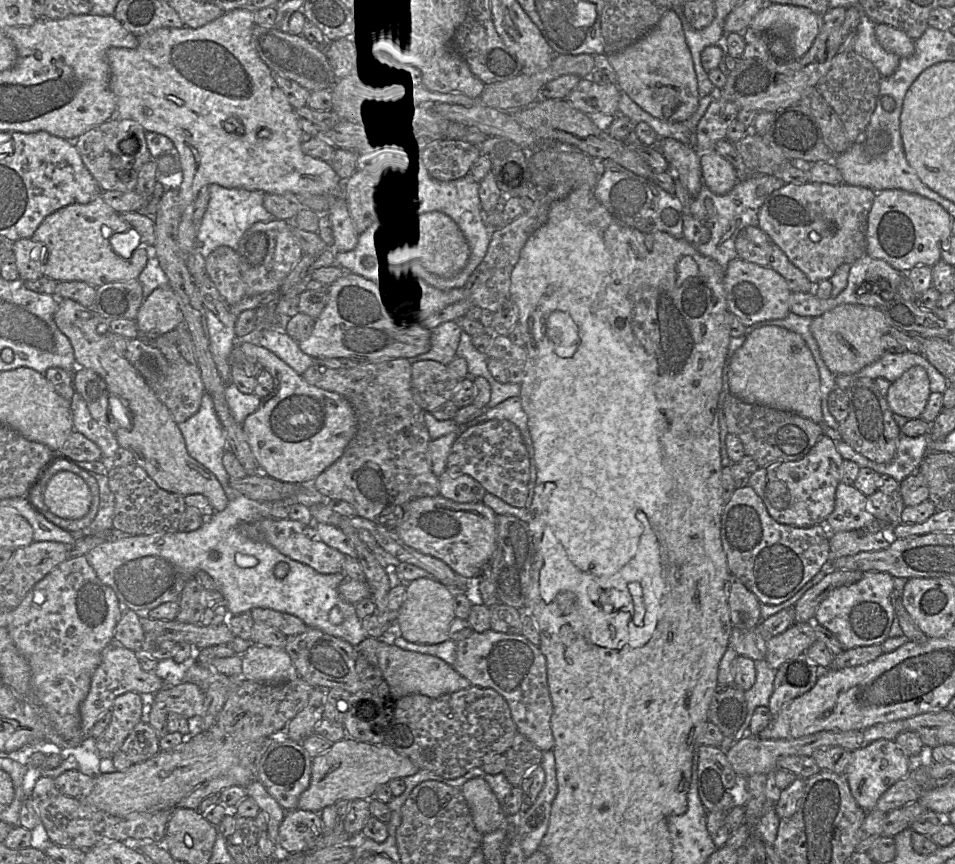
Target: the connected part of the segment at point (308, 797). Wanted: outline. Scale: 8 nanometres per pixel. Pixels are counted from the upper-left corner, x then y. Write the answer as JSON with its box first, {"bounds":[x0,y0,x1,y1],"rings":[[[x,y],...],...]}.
{"bounds":[296,738,420,813],"rings":[[[350,738],[331,743],[324,753],[311,759],[310,767],[309,785],[301,793],[296,809],[315,813],[339,800],[369,800],[379,786],[412,776],[420,770],[409,758],[385,743],[374,745]]]}

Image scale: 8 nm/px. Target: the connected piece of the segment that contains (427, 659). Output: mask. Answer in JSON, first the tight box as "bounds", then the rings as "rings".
{"bounds":[377,639,471,701],"rings":[[[390,639],[380,640],[381,643],[377,649],[378,665],[383,680],[389,686],[390,696],[393,700],[397,701],[409,694],[422,694],[430,698],[437,698],[471,686],[471,683],[466,678],[442,659],[401,649],[394,645]]]}

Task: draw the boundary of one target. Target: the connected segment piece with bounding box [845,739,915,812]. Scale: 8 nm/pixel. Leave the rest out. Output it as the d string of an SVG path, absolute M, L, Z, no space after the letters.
M879 739L865 747L853 750L845 776L857 804L865 812L875 809L878 799L893 784L908 775L914 762L915 760L905 755L894 740Z

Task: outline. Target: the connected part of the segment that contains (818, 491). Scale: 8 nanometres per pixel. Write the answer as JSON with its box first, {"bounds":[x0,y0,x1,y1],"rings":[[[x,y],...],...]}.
{"bounds":[748,435,843,528],"rings":[[[822,435],[802,459],[773,464],[751,473],[748,486],[761,498],[769,515],[776,522],[797,528],[809,528],[824,524],[826,518],[834,511],[843,461],[837,443]]]}

